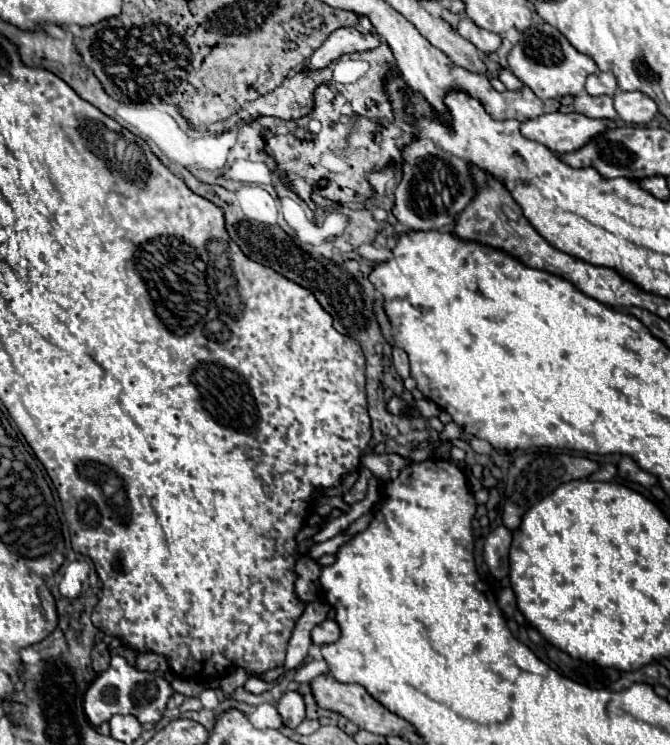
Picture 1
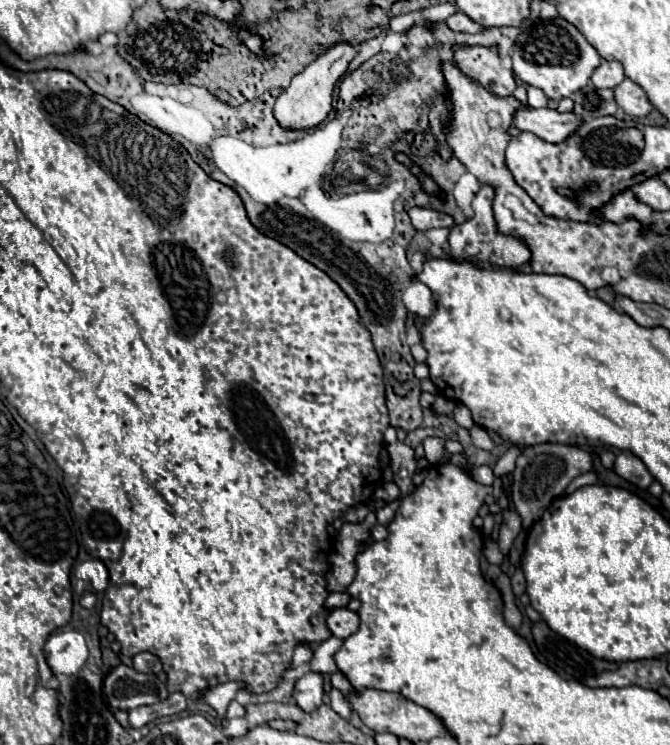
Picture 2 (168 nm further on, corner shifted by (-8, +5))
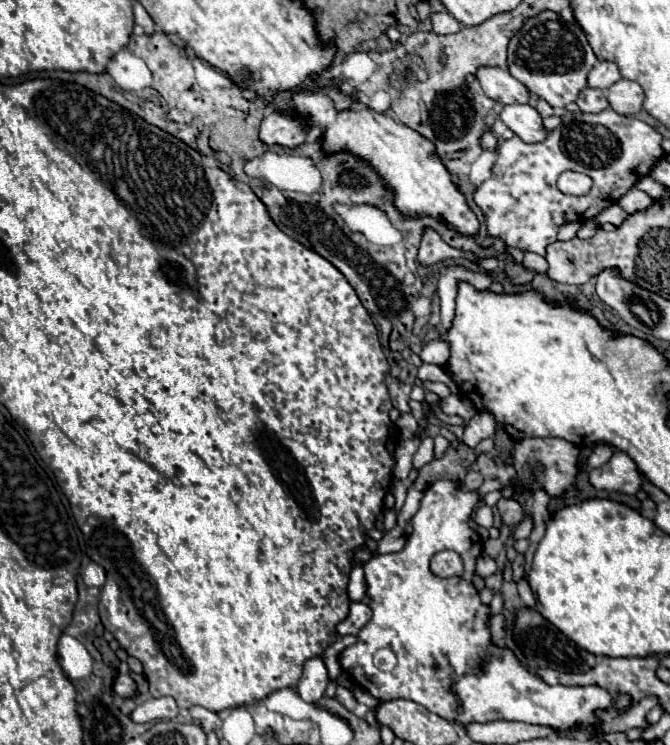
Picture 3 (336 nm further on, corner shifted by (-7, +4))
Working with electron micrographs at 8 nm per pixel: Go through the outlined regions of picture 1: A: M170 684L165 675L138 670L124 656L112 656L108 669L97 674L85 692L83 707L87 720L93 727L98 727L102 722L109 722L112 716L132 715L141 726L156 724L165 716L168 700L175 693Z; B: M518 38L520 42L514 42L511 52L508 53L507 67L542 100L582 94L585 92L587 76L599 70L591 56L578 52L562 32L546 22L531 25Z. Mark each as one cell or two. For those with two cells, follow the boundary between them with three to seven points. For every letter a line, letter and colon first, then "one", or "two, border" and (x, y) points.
A: one
B: one

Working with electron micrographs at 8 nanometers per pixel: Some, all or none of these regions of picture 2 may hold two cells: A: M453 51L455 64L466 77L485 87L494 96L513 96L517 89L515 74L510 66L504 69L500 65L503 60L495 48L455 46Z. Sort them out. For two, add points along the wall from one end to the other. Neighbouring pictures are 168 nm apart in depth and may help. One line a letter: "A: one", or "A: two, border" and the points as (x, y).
A: one

